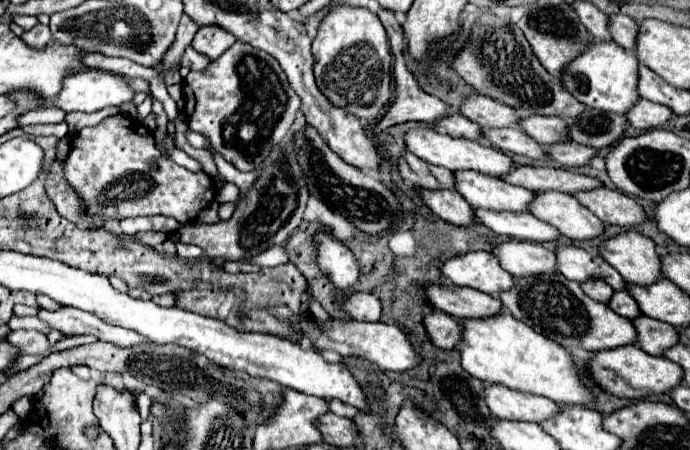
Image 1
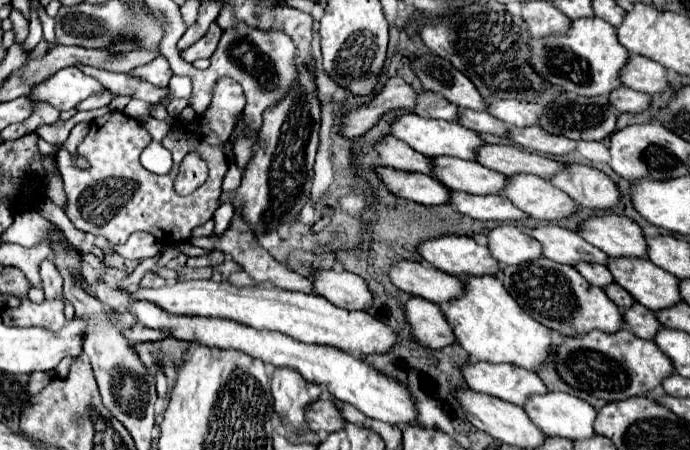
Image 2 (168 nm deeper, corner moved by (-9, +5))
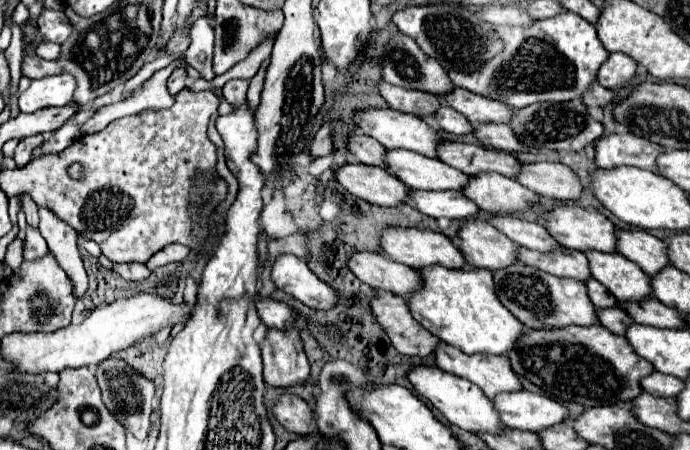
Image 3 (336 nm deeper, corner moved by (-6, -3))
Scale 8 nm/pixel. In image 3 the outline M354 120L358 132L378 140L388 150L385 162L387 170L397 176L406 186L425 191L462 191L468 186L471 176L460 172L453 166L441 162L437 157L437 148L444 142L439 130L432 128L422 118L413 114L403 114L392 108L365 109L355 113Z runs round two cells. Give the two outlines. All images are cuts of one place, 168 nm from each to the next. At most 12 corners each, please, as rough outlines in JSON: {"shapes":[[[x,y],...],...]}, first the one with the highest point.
{"shapes":[[[392,108],[355,113],[387,150],[436,158],[444,142],[422,118]],[[388,150],[387,170],[406,186],[462,191],[471,176],[436,158]]]}

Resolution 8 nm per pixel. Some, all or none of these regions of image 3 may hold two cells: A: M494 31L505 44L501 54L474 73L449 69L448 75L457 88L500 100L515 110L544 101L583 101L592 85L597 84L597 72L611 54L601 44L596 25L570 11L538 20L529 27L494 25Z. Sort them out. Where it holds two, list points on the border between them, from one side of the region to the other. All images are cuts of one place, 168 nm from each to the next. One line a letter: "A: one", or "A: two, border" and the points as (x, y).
A: one

